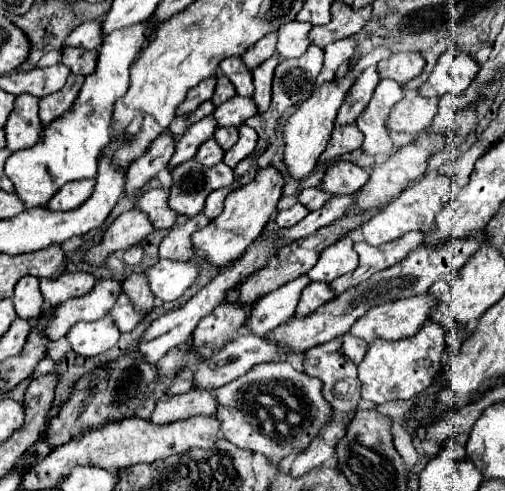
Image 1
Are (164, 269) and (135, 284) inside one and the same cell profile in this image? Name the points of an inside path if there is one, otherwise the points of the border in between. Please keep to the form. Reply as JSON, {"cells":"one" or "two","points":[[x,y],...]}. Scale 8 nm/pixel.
{"cells":"two","points":[[143,270],[148,282],[148,287],[151,289],[152,295],[156,298],[156,302]]}

